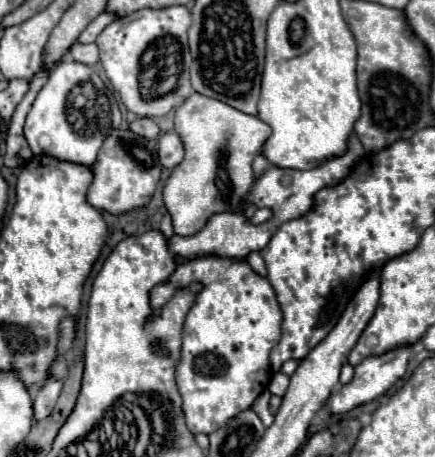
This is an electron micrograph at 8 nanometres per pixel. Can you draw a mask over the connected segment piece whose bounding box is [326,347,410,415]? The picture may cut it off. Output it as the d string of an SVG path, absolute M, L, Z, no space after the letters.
M398 347L398 349L392 349L380 357L370 357L370 359L364 359L356 369L354 369L354 379L344 385L340 391L332 393L326 407L328 407L328 413L330 415L338 415L338 413L348 413L350 409L362 405L362 403L368 403L368 401L374 401L376 397L380 397L382 393L386 393L392 385L396 385L404 373L406 373L406 367L408 367L408 355L410 355L410 347Z

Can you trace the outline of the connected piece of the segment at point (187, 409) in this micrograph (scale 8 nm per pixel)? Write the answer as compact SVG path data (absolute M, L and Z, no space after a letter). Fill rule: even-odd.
M202 257L196 261L188 261L176 269L168 283L162 283L152 289L150 305L158 313L160 307L172 297L172 293L180 287L188 287L190 283L200 281L204 289L196 297L192 305L184 331L182 331L182 359L176 367L176 383L182 395L182 407L186 415L186 425L194 435L198 433L214 433L228 423L228 419L236 417L238 413L252 407L256 397L268 387L272 369L270 369L270 351L274 345L280 343L280 323L282 313L276 301L276 293L270 287L268 279L260 277L252 271L246 261L232 261L232 259L216 259L216 257Z

